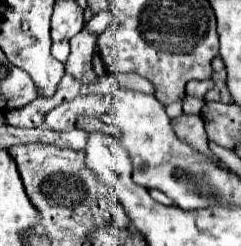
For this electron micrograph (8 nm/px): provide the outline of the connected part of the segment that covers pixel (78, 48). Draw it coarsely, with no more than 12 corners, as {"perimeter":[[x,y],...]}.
{"perimeter":[[82,29],[70,39],[66,65],[82,85],[96,81],[92,57],[96,35]]}

